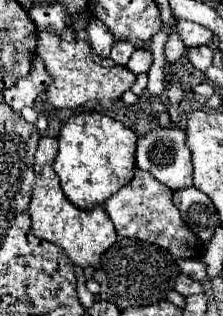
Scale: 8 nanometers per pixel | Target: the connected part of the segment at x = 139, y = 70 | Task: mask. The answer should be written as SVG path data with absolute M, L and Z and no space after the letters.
M136 49L127 63L128 69L135 75L148 73L152 65L152 53L148 49Z

